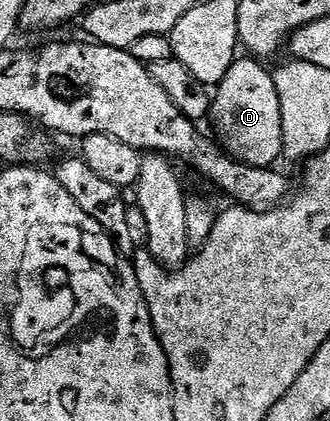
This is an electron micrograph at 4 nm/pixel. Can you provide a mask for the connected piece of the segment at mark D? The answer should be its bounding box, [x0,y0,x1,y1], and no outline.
[209,57,283,168]

